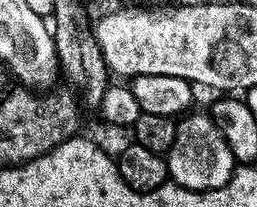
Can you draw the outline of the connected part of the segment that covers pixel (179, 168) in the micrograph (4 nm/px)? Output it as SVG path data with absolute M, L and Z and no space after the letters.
M185 113L177 121L174 144L166 155L168 176L175 185L187 190L217 190L228 183L238 163L211 113L196 113Z

